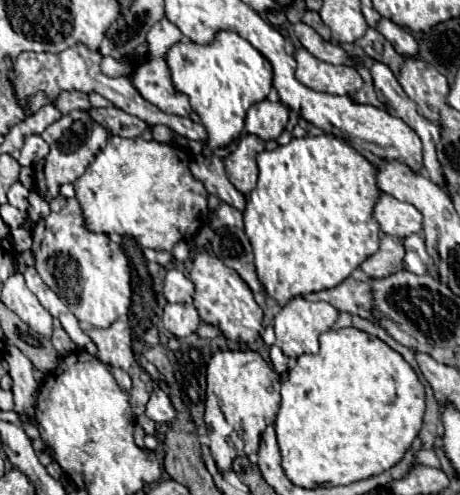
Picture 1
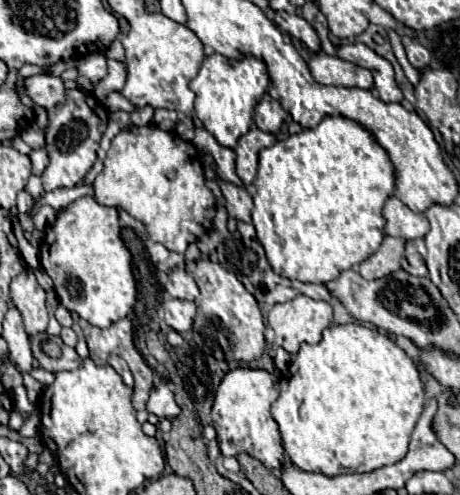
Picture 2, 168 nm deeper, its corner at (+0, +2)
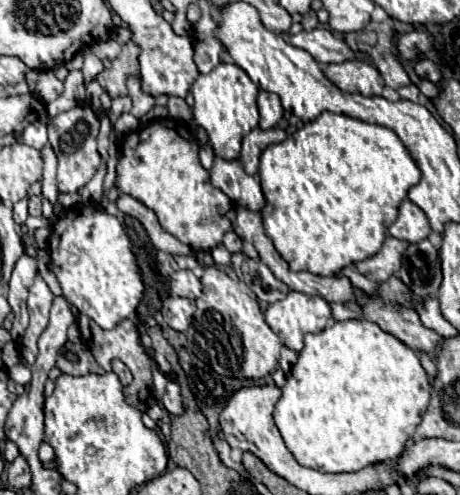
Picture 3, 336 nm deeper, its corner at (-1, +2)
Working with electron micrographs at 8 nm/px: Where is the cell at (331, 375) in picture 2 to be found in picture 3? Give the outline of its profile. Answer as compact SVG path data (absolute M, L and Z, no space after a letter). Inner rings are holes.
M350 319L304 337L304 347L274 407L274 423L300 465L322 473L350 473L386 459L398 459L406 441L422 421L428 401L430 381L418 355L376 323Z

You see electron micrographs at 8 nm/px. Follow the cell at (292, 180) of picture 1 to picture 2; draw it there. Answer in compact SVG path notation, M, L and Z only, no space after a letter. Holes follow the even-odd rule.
M329 115L317 127L303 129L297 135L291 135L283 141L277 141L273 147L261 149L259 151L259 173L255 177L253 187L255 187L255 193L253 193L253 201L255 201L253 225L255 225L257 237L259 237L265 253L267 253L267 259L269 259L273 271L277 271L281 277L297 279L297 281L303 281L303 283L329 283L329 281L337 279L341 275L341 271L351 269L351 267L359 265L361 261L365 261L381 245L383 227L385 227L385 219L381 215L381 209L383 209L385 201L395 191L395 167L393 167L387 151L377 143L377 139L371 131L367 131L363 125L359 125L353 119L347 119L347 117L341 117L341 115L335 115L335 117Z

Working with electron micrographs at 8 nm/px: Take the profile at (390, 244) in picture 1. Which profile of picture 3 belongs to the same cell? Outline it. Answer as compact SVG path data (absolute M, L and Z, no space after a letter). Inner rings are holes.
M388 235L386 241L384 241L384 245L382 245L382 249L374 257L356 263L356 269L364 277L368 277L370 281L382 283L382 281L386 281L390 275L394 275L400 269L402 255L404 255L406 247L408 245L404 241Z

